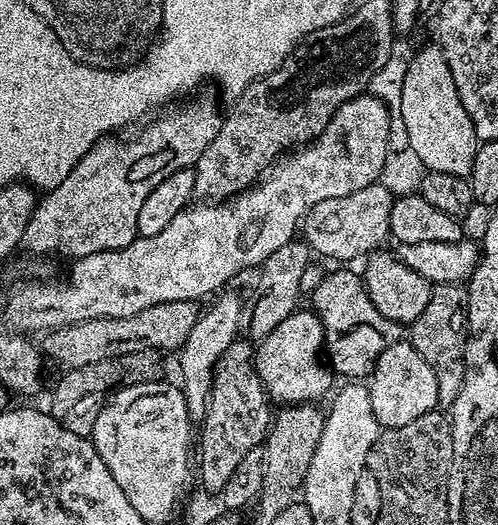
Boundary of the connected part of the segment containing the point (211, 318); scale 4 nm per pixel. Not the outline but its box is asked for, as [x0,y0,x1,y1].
[179,290,243,422]

